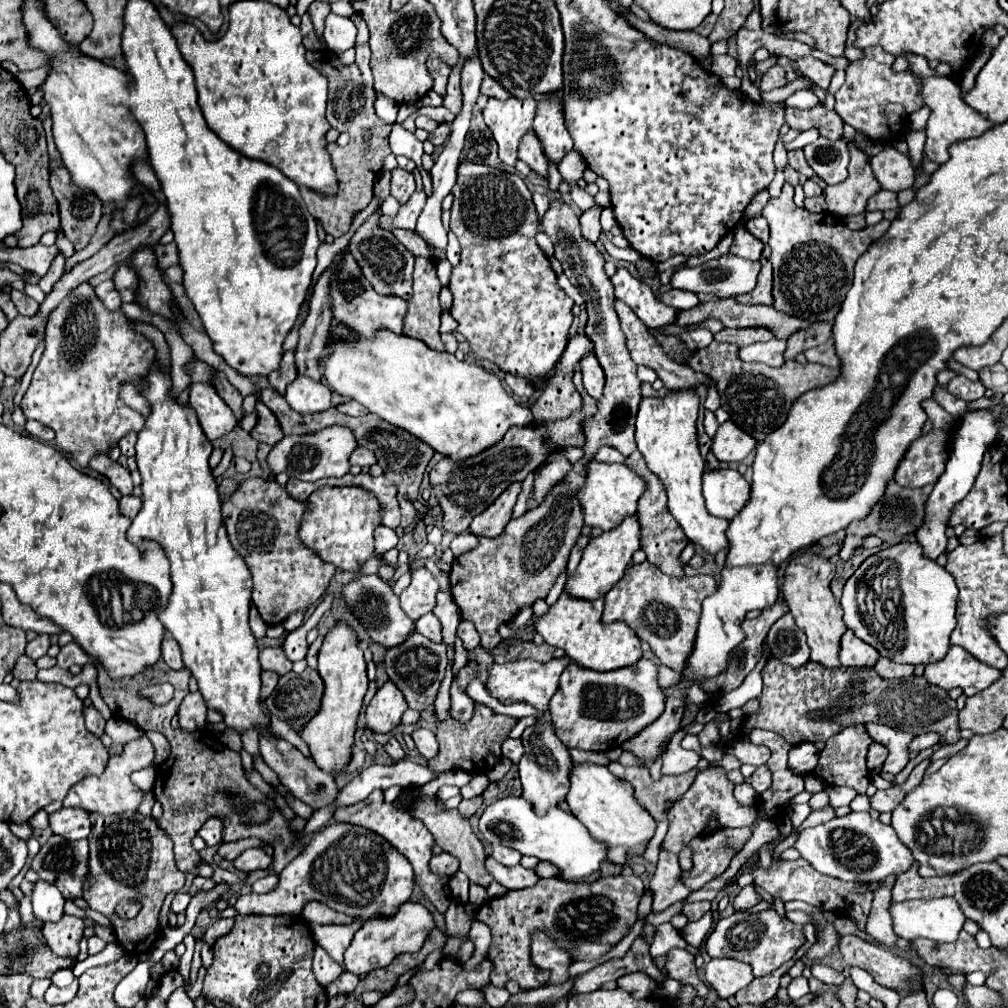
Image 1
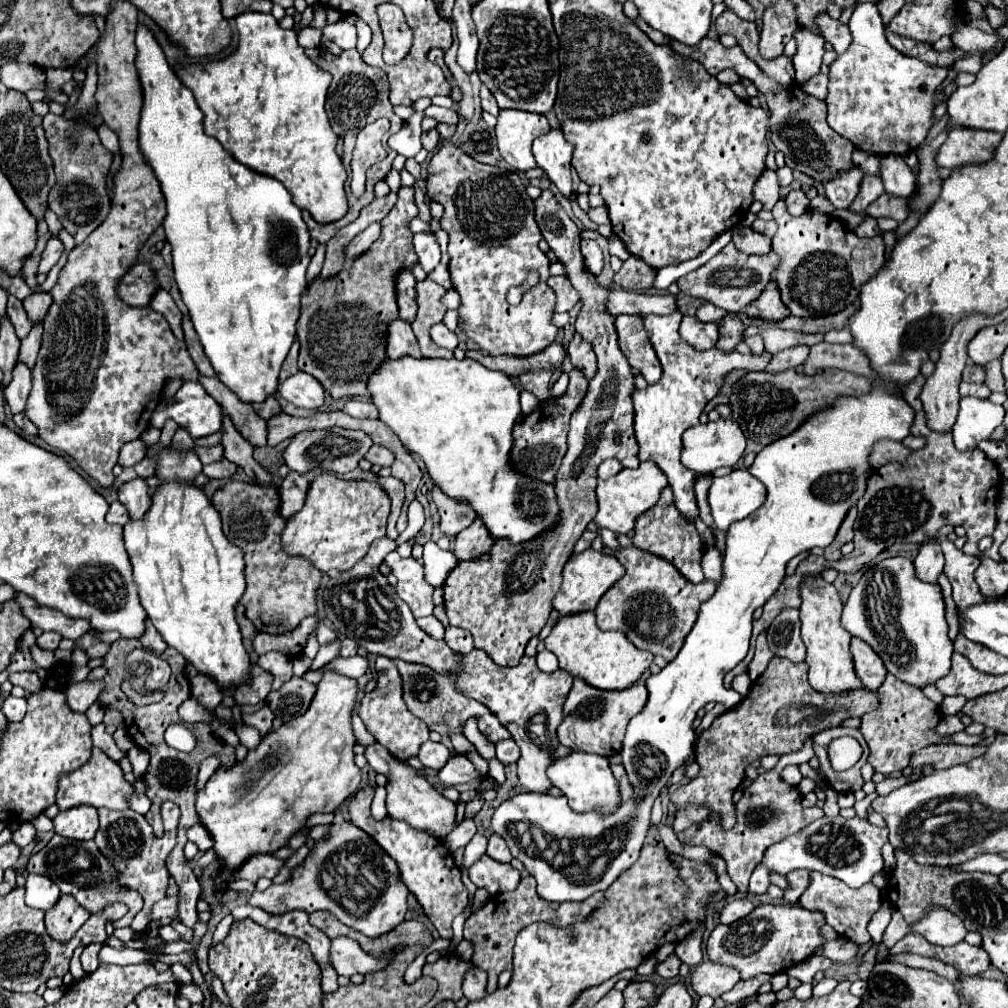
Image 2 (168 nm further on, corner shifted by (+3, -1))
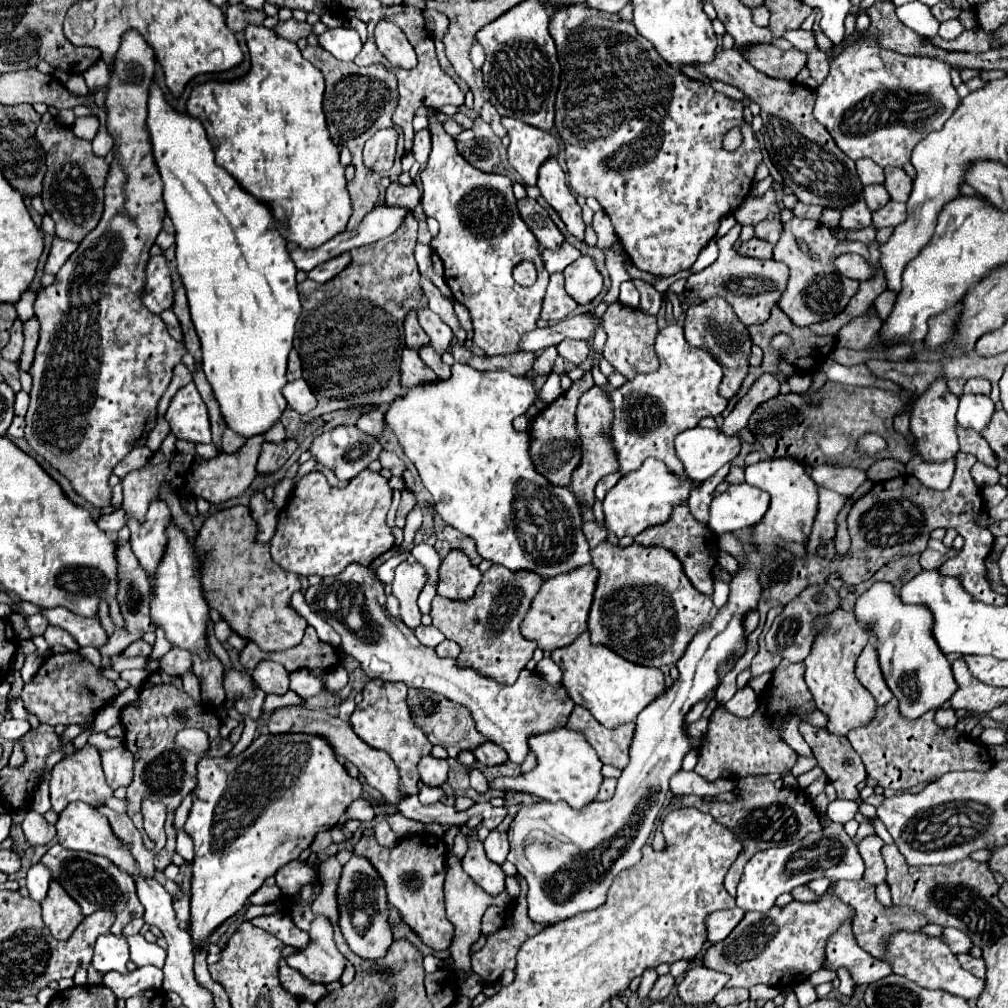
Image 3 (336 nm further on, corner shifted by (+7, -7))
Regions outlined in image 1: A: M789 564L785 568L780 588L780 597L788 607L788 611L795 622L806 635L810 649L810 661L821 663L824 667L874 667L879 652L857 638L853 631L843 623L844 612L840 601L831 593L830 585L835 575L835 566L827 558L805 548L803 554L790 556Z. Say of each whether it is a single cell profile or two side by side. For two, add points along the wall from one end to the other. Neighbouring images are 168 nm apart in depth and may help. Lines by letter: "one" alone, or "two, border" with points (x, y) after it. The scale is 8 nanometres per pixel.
A: two, border (847, 628), (842, 633), (838, 643), (837, 656), (838, 661), (842, 664)

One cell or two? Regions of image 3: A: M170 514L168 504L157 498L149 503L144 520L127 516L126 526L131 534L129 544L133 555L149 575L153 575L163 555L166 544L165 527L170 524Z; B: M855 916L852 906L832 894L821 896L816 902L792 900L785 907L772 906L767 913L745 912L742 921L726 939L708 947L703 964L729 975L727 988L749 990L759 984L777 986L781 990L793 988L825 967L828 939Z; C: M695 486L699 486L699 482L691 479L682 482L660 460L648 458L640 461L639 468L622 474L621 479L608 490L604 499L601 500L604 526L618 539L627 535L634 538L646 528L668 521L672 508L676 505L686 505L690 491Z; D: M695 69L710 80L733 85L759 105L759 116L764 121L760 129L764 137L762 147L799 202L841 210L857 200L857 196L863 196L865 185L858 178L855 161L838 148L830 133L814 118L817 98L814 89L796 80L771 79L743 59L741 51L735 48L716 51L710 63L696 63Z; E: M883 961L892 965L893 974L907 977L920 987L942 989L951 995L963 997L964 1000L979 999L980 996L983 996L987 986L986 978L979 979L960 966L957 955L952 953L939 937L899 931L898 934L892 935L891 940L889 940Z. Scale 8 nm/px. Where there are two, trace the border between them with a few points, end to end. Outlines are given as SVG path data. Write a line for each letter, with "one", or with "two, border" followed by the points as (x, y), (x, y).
A: one
B: one
C: one
D: one
E: one

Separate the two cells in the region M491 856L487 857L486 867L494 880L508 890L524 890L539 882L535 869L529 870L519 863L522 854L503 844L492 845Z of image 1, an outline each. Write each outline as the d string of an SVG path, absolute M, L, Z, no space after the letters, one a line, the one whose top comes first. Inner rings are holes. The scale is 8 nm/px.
M495 844L492 845L492 851L491 856L497 860L499 864L503 864L503 866L507 867L520 865L519 860L521 860L522 854L516 852L513 848L503 844Z
M492 856L487 857L486 867L494 880L510 891L534 887L540 879L539 875L535 873L535 869L529 870L521 865L503 866Z

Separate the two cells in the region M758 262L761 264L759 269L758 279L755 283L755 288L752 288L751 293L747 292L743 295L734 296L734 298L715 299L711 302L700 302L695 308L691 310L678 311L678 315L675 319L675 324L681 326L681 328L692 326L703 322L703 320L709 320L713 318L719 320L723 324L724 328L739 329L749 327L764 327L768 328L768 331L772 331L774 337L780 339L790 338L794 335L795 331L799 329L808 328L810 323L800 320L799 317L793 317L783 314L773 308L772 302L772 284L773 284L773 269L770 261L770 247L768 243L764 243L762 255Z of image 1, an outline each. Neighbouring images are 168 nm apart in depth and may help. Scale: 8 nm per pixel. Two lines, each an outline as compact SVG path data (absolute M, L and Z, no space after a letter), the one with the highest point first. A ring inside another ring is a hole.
M764 243L762 255L758 262L761 264L761 269L759 269L755 288L752 288L751 293L747 292L743 295L734 296L734 300L741 304L772 305L773 269L770 261L770 247L768 247L768 243Z
M734 298L715 299L711 302L700 302L695 308L691 310L678 311L678 315L675 319L675 324L681 326L681 328L692 326L703 322L703 320L709 320L713 318L719 320L723 324L724 328L739 329L749 327L764 327L768 328L768 331L772 331L774 337L780 339L790 338L794 335L795 331L799 329L808 328L810 323L800 320L799 317L793 317L783 314L773 308L773 305L754 305L754 304L741 304L734 300Z

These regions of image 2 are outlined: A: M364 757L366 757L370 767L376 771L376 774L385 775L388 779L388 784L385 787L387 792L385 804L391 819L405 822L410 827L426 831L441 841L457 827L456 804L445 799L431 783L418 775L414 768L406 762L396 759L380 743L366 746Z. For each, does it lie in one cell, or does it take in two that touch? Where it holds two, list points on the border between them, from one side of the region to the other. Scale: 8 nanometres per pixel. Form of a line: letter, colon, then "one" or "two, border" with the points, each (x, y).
A: one

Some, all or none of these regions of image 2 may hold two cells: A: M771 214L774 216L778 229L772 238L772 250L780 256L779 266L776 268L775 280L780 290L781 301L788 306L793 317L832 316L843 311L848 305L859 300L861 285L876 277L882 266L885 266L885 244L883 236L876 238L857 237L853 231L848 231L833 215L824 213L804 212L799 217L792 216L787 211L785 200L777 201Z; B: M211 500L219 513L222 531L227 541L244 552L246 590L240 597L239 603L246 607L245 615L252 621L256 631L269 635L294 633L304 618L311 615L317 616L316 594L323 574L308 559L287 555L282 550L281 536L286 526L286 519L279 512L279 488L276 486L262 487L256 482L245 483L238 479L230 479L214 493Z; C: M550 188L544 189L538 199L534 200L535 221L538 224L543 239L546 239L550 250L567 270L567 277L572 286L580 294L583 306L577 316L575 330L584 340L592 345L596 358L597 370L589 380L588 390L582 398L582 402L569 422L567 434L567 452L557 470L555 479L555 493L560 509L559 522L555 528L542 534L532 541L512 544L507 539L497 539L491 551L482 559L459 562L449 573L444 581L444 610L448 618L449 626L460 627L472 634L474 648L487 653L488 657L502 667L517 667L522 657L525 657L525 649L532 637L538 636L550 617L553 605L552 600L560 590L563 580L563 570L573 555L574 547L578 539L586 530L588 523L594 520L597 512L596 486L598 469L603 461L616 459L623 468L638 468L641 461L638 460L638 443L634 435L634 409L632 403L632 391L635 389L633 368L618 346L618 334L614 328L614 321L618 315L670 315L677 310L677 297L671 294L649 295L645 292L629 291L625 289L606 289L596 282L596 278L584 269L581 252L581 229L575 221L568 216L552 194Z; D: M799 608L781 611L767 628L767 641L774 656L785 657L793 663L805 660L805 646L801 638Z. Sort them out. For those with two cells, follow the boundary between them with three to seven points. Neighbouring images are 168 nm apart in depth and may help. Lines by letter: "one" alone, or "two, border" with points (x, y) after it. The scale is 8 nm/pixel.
A: one
B: one
C: two, border (610, 289), (605, 300), (605, 309), (614, 318)
D: one

